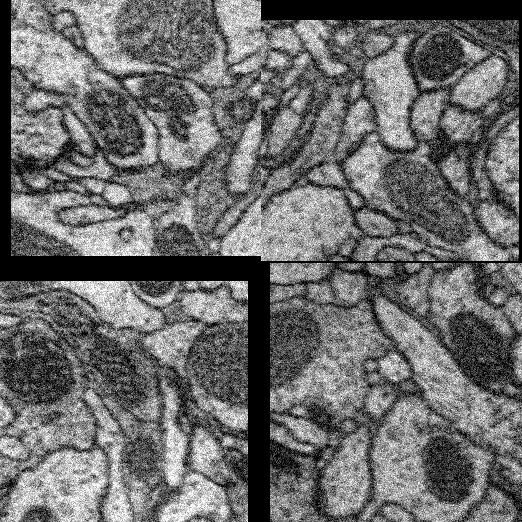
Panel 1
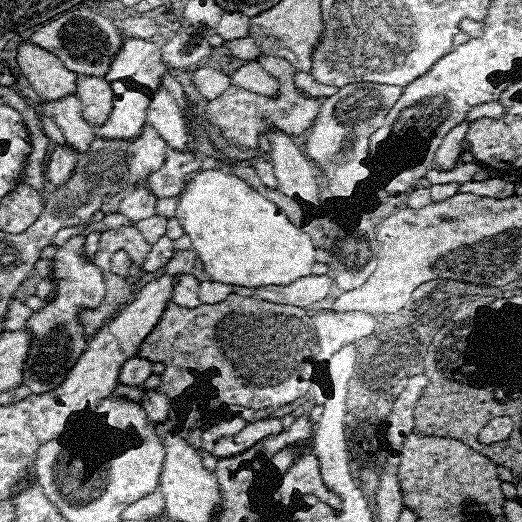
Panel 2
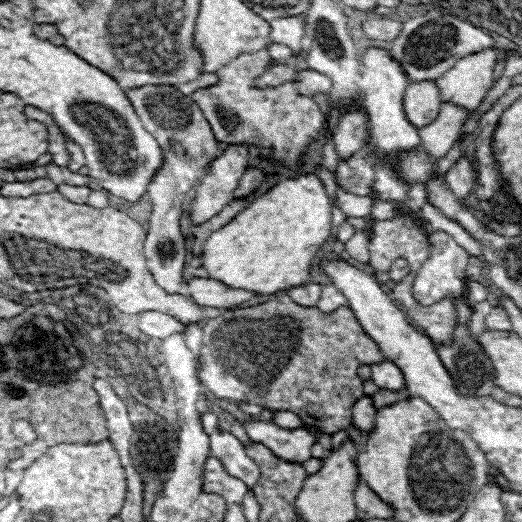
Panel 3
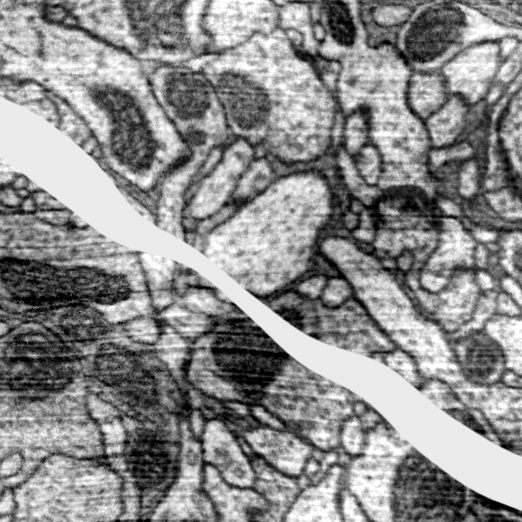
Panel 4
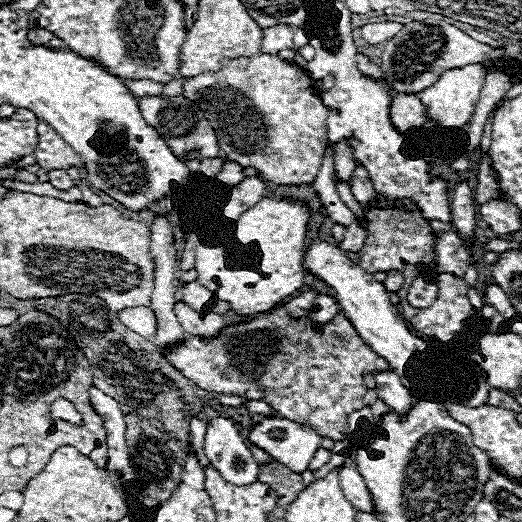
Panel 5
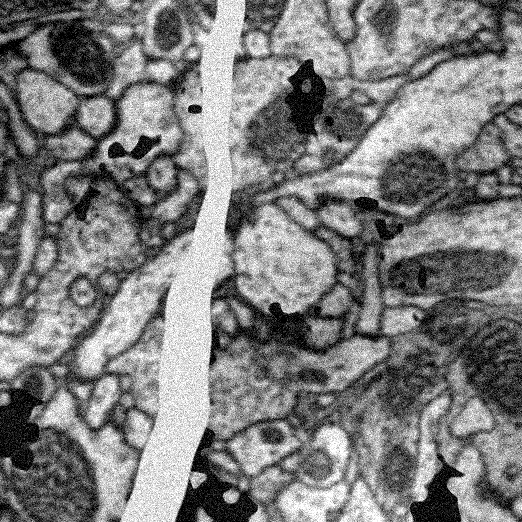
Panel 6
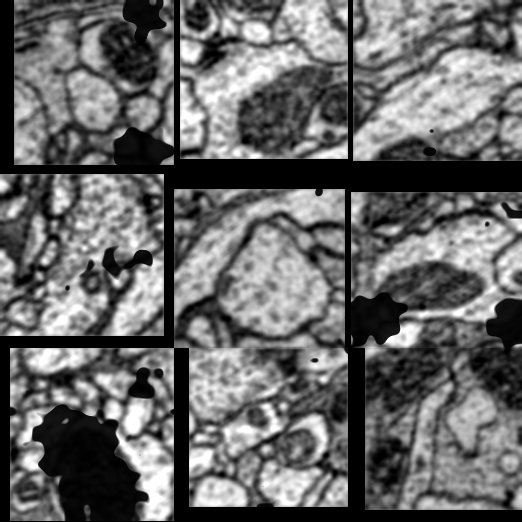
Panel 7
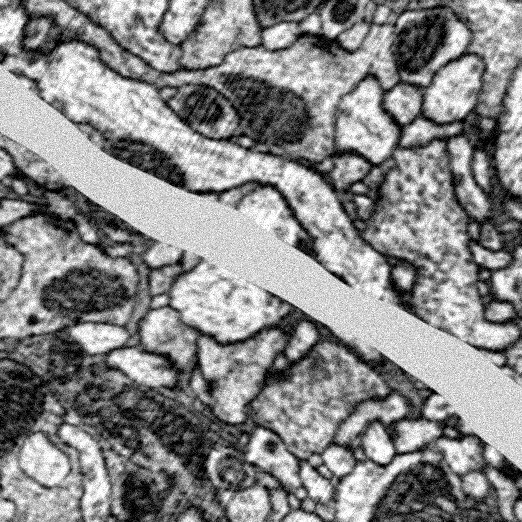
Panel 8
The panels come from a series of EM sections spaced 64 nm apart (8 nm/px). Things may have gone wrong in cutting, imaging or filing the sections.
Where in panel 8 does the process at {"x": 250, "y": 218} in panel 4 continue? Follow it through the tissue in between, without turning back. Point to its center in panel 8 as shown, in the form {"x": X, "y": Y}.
{"x": 234, "y": 295}

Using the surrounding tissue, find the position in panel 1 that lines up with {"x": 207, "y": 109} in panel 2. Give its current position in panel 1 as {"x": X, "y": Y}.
{"x": 310, "y": 128}

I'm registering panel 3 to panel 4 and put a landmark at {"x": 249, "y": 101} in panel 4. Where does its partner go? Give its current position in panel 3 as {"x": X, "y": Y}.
{"x": 237, "y": 119}

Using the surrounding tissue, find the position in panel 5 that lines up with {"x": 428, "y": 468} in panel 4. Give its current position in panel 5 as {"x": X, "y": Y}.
{"x": 441, "y": 449}

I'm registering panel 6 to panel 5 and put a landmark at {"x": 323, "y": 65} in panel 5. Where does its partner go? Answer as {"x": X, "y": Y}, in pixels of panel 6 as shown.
{"x": 176, "y": 63}

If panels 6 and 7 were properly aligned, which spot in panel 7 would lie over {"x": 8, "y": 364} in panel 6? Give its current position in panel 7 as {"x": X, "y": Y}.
{"x": 38, "y": 365}

